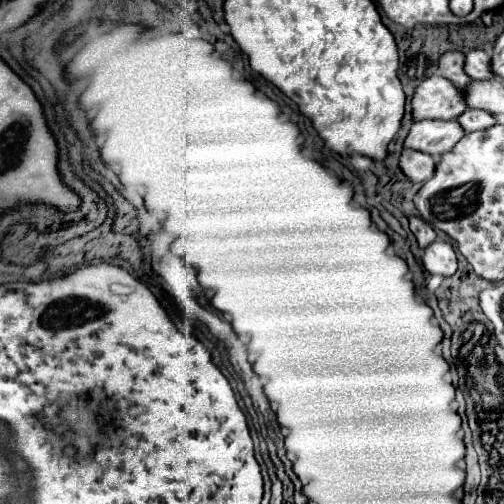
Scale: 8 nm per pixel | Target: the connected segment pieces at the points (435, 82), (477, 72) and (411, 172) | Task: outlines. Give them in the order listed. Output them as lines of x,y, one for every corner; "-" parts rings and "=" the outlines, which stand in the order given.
442,75
428,77
412,97
412,115
416,121
456,119
466,107
466,93
=
476,49
476,51
468,51
466,55
466,71
472,79
494,79
496,73
492,71
492,57
490,53
=
404,149
400,155
400,169
412,179
412,181
428,181
434,175
436,161
432,155
420,153
416,149

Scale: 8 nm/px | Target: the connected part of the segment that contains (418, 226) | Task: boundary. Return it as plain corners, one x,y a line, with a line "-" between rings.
408,217
408,221
410,221
410,231
416,235
420,249
428,247
436,239
436,231
422,217

